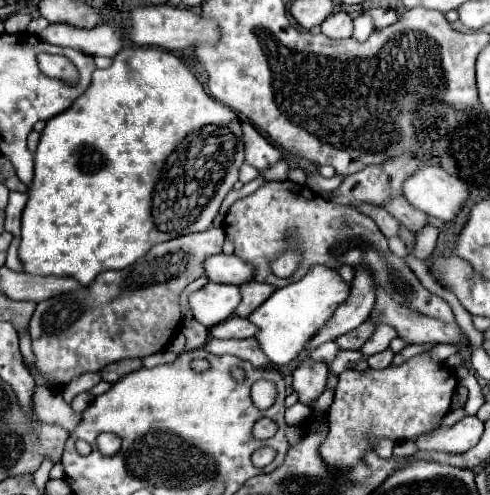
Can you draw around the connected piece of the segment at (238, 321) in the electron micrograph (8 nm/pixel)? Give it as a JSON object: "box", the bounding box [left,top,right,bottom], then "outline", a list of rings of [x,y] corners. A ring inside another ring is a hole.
{"box":[211,317,257,339],"outline":[[[229,317],[211,329],[213,339],[247,339],[257,333],[257,327],[243,317]]]}

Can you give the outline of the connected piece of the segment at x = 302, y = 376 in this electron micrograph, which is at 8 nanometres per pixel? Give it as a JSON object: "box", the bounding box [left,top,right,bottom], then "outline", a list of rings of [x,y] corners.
{"box":[293,359,327,405],"outline":[[[305,359],[301,367],[293,371],[293,391],[299,397],[299,403],[311,405],[325,389],[327,383],[327,365],[313,359]]]}

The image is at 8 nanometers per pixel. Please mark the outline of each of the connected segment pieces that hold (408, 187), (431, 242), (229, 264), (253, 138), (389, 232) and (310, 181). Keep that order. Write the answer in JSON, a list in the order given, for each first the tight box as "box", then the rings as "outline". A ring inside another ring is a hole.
[{"box":[403,165,469,223],"outline":[[[425,165],[405,181],[403,195],[413,207],[427,215],[443,223],[453,223],[469,199],[469,189],[467,183],[441,167]]]},{"box":[413,225,439,260],"outline":[[[426,225],[422,232],[416,235],[416,244],[413,255],[426,260],[433,253],[439,235],[439,229],[433,225]]]},{"box":[205,255,253,285],"outline":[[[213,255],[205,261],[205,273],[213,283],[231,283],[231,285],[243,285],[253,279],[253,267],[245,263],[243,259],[237,259],[237,255]]]},{"box":[243,123,281,171],"outline":[[[243,123],[243,141],[245,141],[245,161],[257,167],[259,171],[275,165],[281,159],[281,151],[271,145],[251,123]]]},{"box":[357,205,399,239],"outline":[[[365,205],[365,207],[357,207],[361,213],[369,215],[377,227],[381,229],[381,233],[389,239],[389,237],[399,237],[399,221],[393,219],[385,209],[377,209],[377,207],[371,207],[371,205]]]},{"box":[305,173,341,192],"outline":[[[319,173],[317,175],[311,175],[311,177],[307,177],[307,181],[305,181],[305,185],[307,187],[311,187],[313,191],[326,191],[331,192],[339,187],[341,184],[341,177],[331,177],[325,178],[321,177]]]}]

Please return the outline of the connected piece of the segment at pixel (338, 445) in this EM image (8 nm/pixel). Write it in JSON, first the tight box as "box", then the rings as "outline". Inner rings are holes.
{"box":[321,353,457,471],"outline":[[[419,353],[405,361],[403,365],[393,365],[387,369],[367,369],[367,371],[343,371],[339,375],[339,385],[335,391],[333,405],[329,407],[329,435],[325,443],[321,443],[321,457],[323,463],[329,463],[329,467],[337,467],[337,471],[345,467],[355,467],[365,451],[371,451],[371,439],[391,439],[391,441],[403,441],[403,439],[415,439],[423,433],[429,433],[437,429],[445,417],[445,413],[451,407],[453,393],[457,389],[457,377],[455,373],[443,363],[431,359],[429,353]]]}

